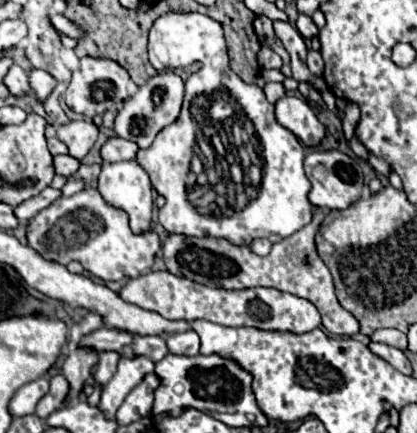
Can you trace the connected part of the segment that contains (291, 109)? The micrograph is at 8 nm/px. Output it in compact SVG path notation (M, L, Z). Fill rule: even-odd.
M284 95L274 103L274 111L276 111L276 121L288 131L292 131L304 145L314 147L322 141L324 127L304 99L298 99L294 95Z

